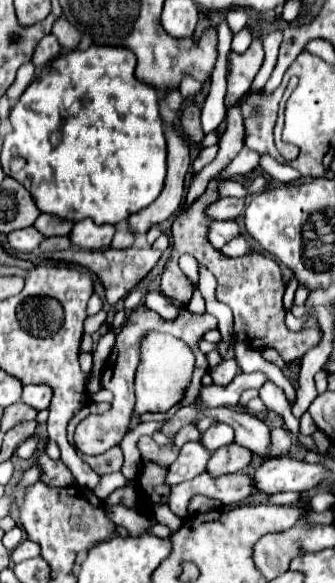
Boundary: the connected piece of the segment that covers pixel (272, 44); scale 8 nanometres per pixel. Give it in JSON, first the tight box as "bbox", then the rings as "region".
{"bbox":[251,30,283,90],"region":[[[275,30],[275,32],[271,32],[271,34],[263,36],[263,46],[265,46],[265,62],[263,62],[263,66],[261,66],[259,74],[255,76],[251,90],[255,90],[255,88],[263,88],[263,86],[267,84],[267,80],[269,80],[269,76],[271,76],[273,68],[275,68],[275,62],[277,62],[277,52],[279,52],[281,38],[283,38],[283,32],[281,32],[281,30]]]}

